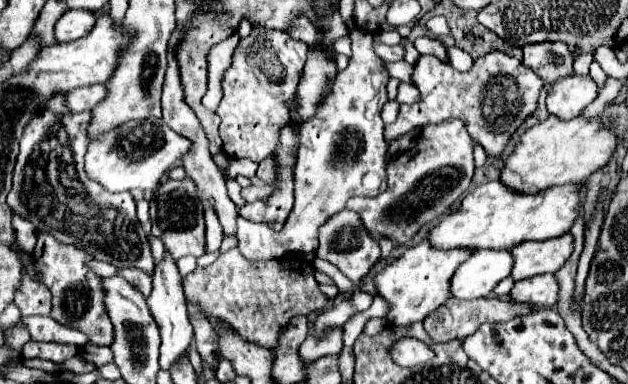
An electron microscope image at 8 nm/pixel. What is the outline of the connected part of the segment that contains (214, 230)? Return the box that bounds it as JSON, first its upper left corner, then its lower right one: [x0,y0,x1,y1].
[204,207,224,253]

